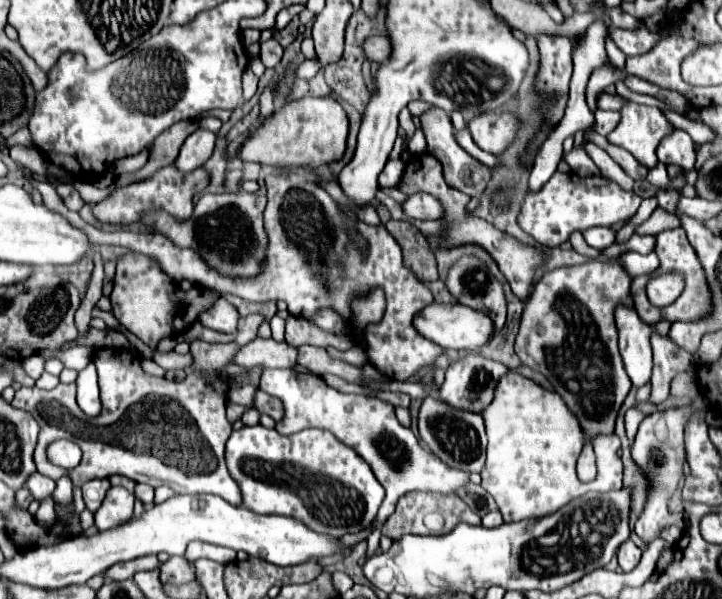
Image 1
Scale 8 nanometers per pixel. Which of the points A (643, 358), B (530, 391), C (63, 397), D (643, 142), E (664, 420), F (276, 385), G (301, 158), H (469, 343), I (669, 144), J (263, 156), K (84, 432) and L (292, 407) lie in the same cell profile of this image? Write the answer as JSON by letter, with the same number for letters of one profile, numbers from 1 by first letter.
{"A":1,"B":2,"C":3,"D":4,"E":5,"F":6,"G":7,"H":8,"I":9,"J":7,"K":3,"L":6}

